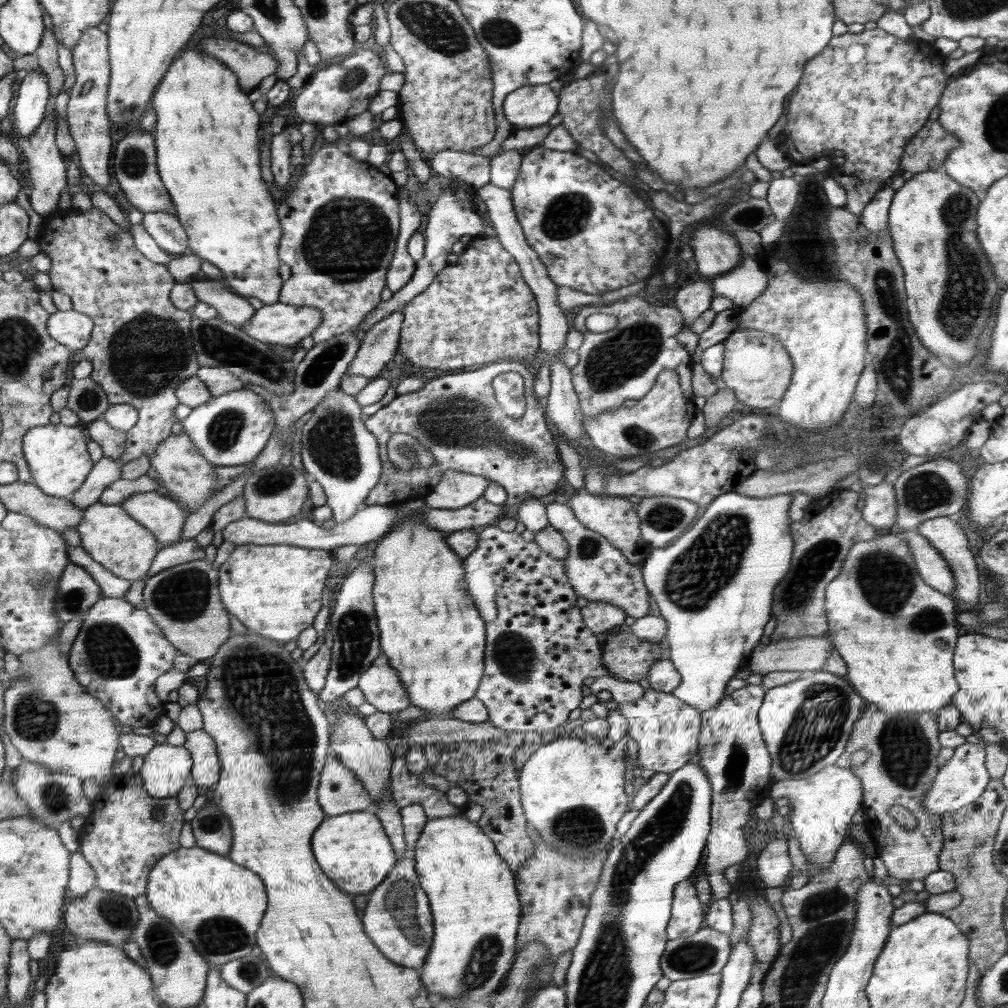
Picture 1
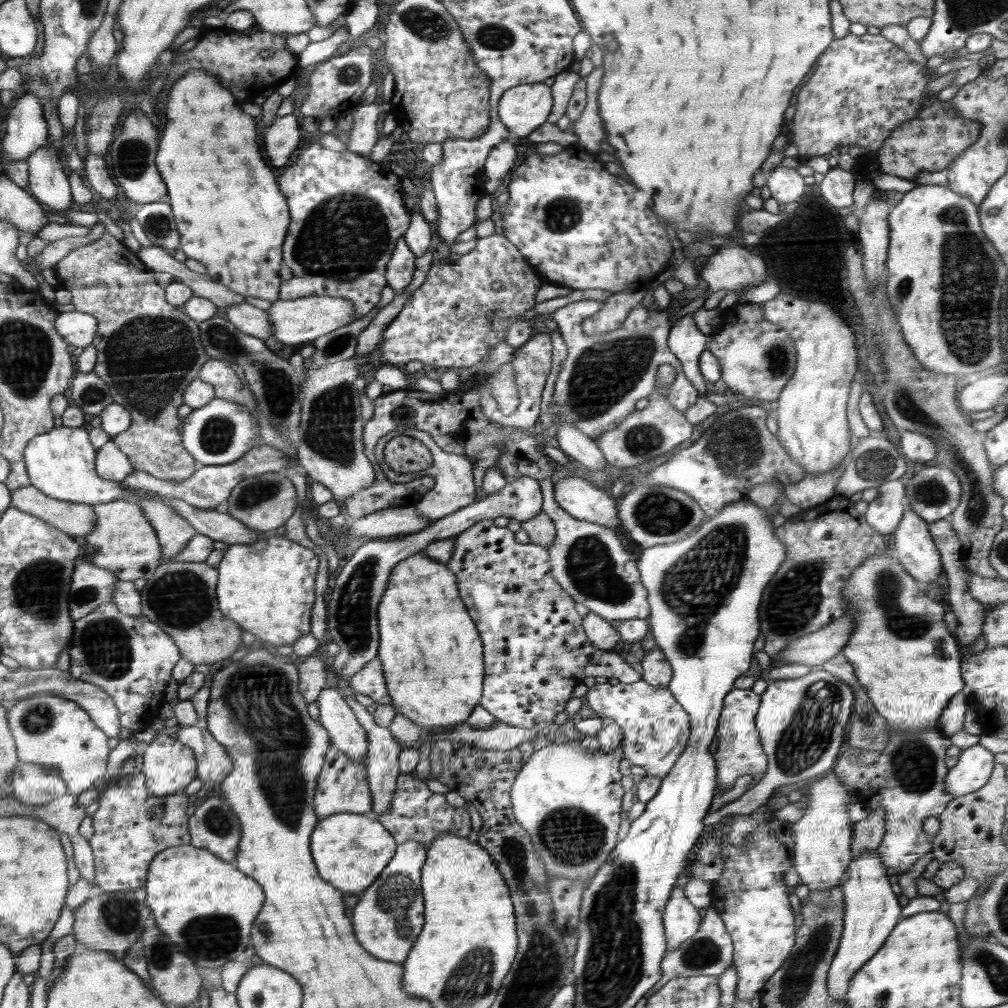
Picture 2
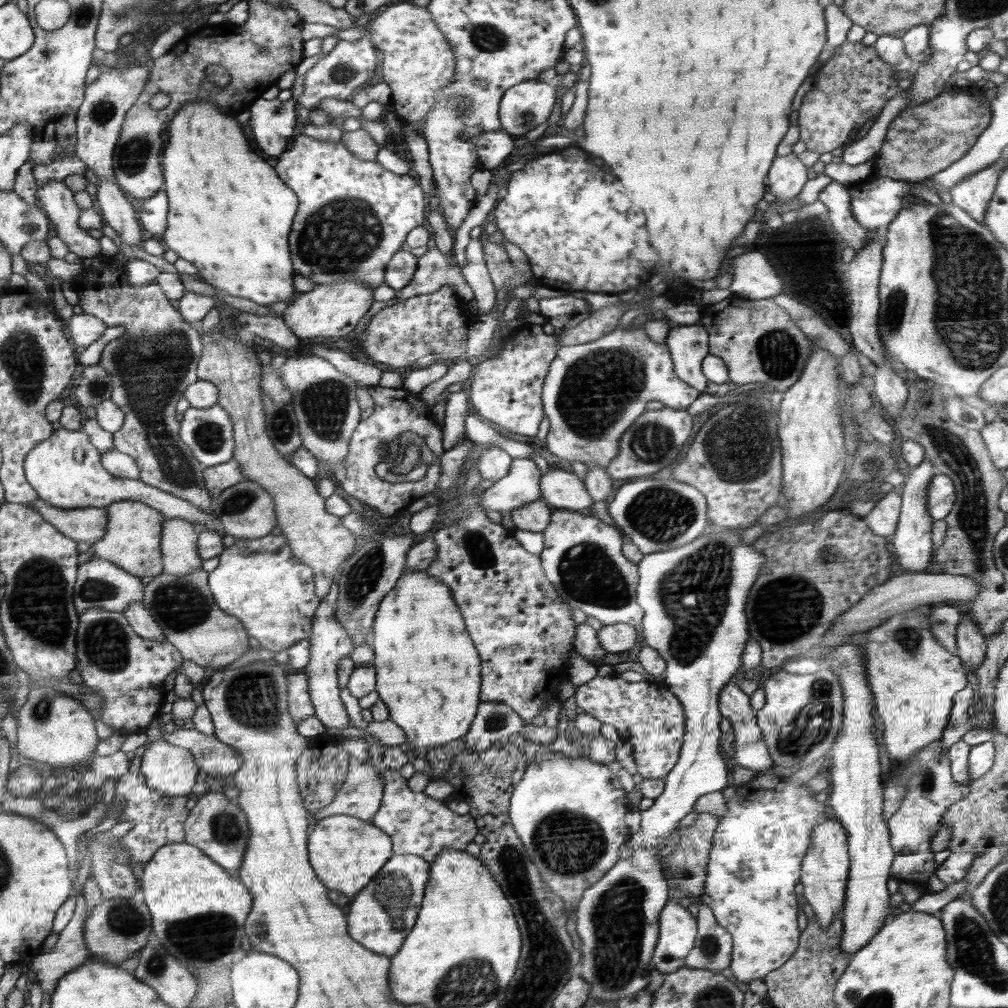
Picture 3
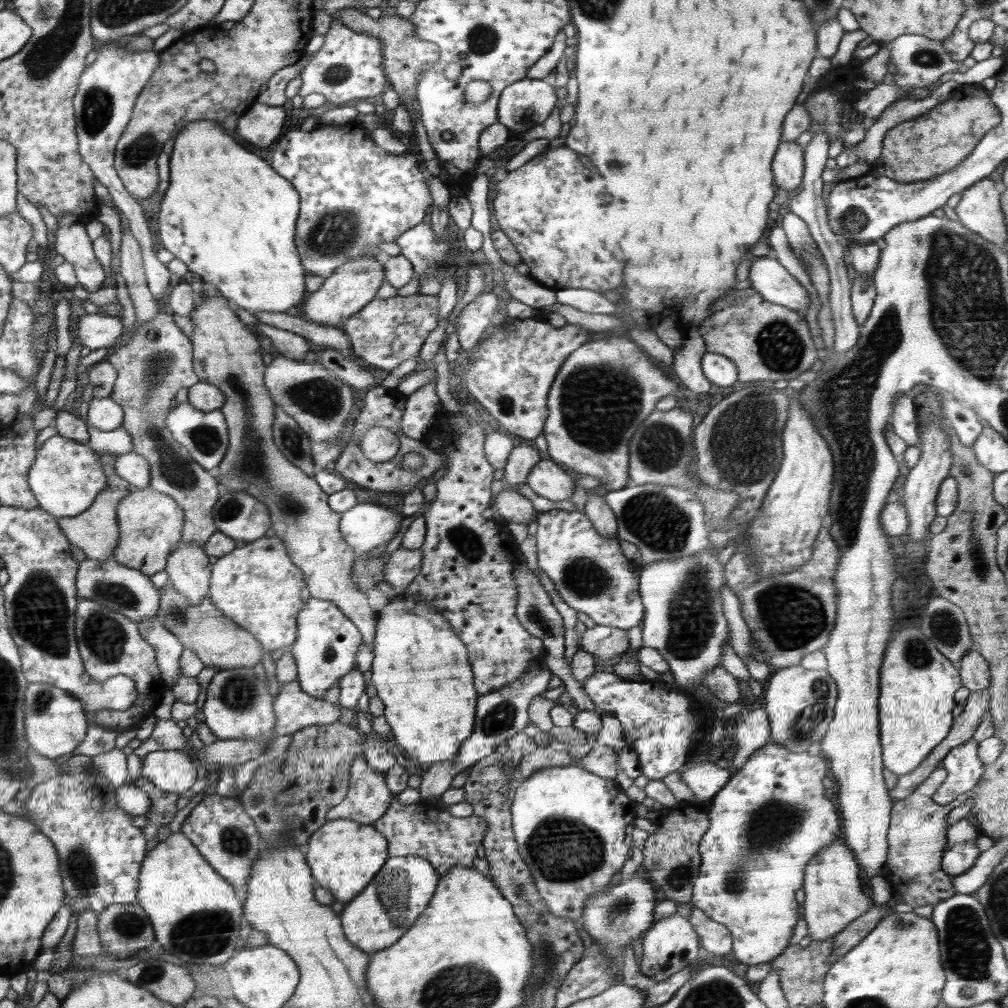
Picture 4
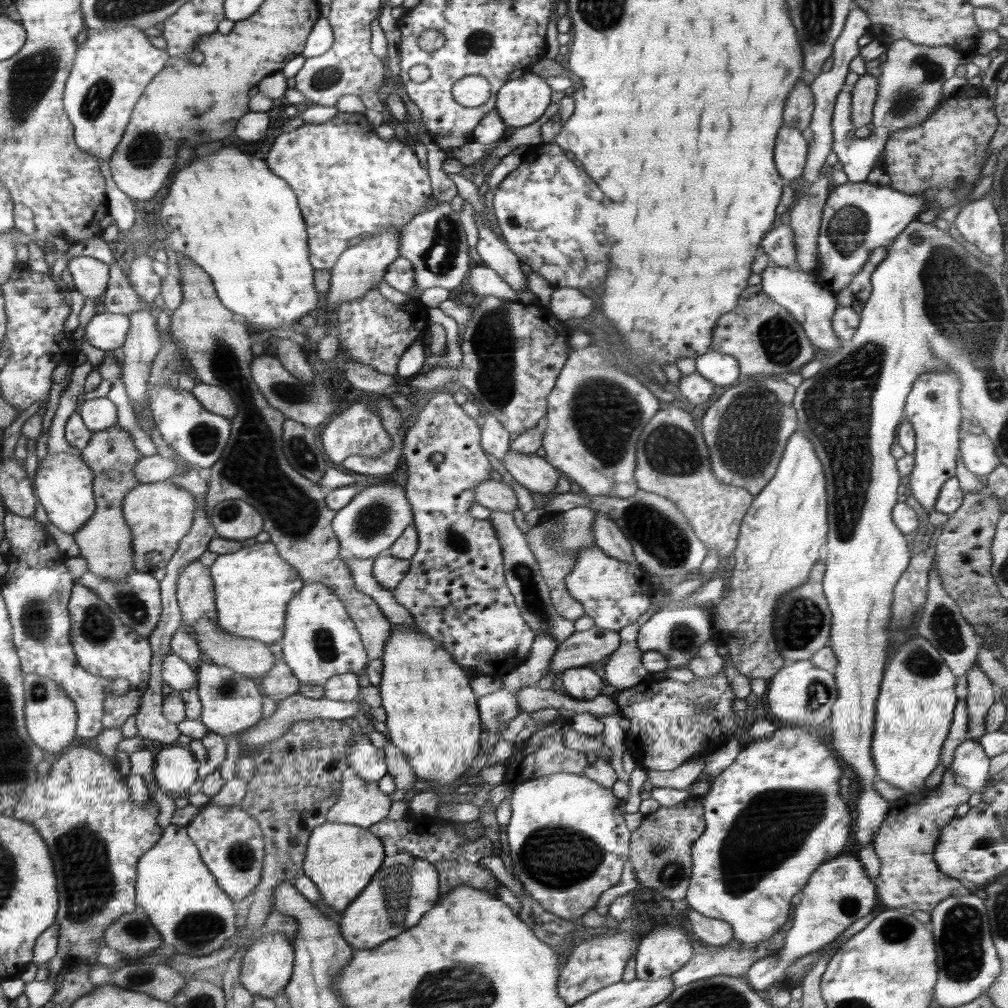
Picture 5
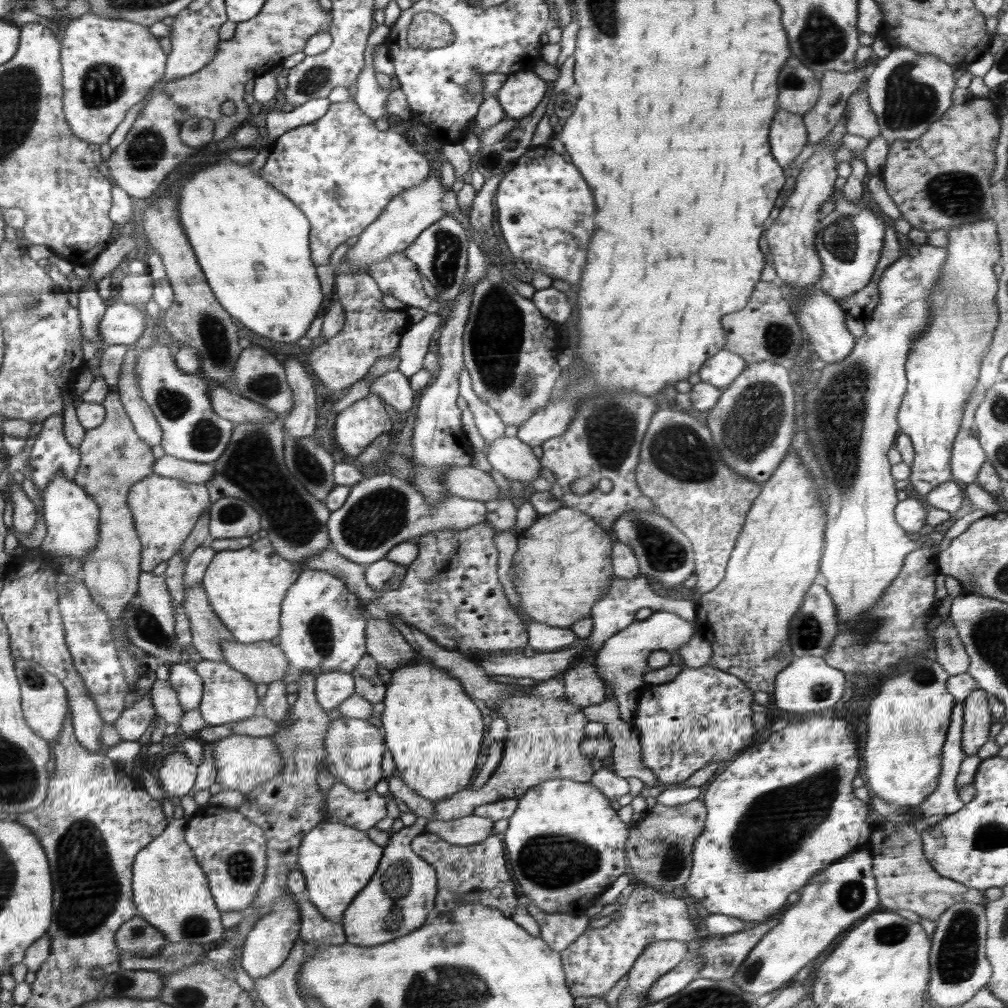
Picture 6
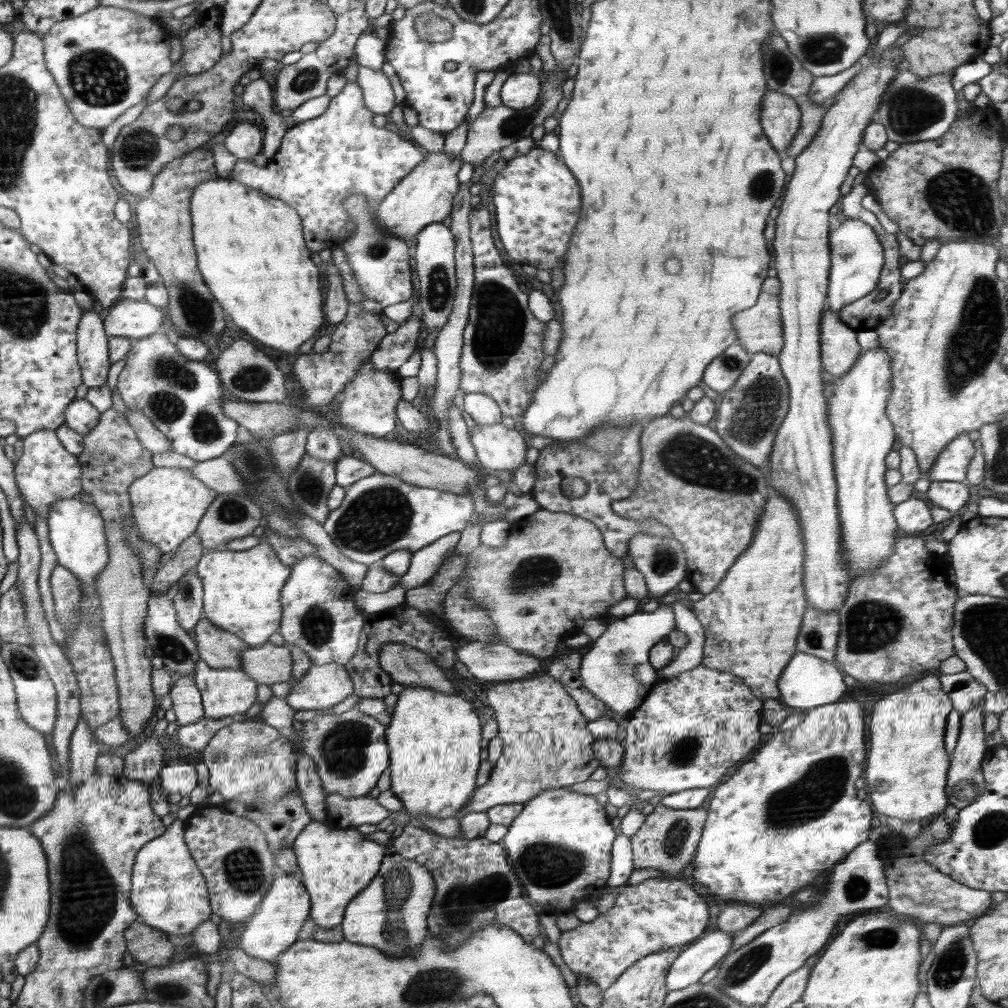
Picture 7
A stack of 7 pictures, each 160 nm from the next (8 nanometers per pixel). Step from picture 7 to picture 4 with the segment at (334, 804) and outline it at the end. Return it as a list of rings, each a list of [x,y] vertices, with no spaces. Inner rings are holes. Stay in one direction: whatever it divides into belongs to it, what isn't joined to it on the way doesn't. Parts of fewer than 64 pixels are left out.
[[[362,753],[350,770],[350,790],[338,806],[327,812],[327,820],[347,818],[373,825],[388,810],[393,794],[386,787],[385,773],[369,767]]]

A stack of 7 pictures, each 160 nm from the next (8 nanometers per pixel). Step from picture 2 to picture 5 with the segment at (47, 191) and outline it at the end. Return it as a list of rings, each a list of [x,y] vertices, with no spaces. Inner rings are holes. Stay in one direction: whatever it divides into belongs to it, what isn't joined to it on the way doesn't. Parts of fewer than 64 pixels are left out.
[[[77,256],[68,260],[76,290],[86,298],[96,299],[95,312],[101,312],[100,302],[109,281],[109,265],[89,256]]]

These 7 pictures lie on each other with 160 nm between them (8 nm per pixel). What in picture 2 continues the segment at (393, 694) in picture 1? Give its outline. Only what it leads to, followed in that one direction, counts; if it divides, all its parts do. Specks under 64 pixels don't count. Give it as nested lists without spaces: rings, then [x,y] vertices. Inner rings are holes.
[[[374,658],[350,678],[350,689],[370,697],[377,704],[390,706],[393,700],[388,696],[387,682],[384,677],[381,660]]]

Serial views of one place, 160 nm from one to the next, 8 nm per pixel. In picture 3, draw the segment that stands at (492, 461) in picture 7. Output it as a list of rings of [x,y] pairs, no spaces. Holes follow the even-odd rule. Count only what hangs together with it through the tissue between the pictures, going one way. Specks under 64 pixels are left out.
[[[551,468],[540,479],[541,499],[553,509],[587,512],[593,504],[585,481],[573,472]]]

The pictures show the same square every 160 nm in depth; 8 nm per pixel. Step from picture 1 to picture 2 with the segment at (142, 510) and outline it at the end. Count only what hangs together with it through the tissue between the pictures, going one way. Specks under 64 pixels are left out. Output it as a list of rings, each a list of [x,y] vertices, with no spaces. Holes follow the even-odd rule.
[[[142,499],[138,503],[142,505],[144,516],[158,533],[163,561],[174,562],[174,556],[178,556],[194,538],[196,529],[171,509],[170,505],[165,505],[164,501]]]

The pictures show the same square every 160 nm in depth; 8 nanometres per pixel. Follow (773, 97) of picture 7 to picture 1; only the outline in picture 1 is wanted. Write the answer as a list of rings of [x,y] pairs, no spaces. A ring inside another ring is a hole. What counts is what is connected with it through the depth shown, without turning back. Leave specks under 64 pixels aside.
[[[793,177],[772,179],[767,191],[766,201],[772,210],[775,220],[786,222],[794,211],[797,196],[800,192],[799,182]]]

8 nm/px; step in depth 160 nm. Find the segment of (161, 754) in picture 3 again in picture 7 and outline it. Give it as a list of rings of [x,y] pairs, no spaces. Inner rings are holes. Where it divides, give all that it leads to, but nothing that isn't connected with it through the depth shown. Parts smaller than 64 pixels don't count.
[[[174,760],[164,765],[160,771],[160,784],[166,793],[178,792],[178,794],[191,794],[198,784],[196,768],[192,764],[180,764]]]

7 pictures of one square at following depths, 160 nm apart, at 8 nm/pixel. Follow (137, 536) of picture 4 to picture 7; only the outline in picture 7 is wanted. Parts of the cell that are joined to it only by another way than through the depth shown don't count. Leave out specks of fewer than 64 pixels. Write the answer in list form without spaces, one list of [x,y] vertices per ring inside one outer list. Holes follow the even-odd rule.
[[[156,468],[136,479],[130,486],[132,517],[144,543],[152,543],[164,552],[176,551],[181,543],[195,534],[207,508],[218,498],[215,489],[208,488],[188,468]]]

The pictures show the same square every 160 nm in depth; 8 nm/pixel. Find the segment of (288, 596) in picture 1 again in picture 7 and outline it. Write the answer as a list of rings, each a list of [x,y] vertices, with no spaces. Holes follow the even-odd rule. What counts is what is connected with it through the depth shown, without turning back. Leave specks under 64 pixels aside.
[[[264,535],[262,537],[264,539],[258,546],[248,550],[206,551],[196,566],[203,585],[203,617],[216,627],[234,633],[252,647],[268,643],[268,638],[281,627],[280,616],[283,616],[283,606],[280,606],[280,590],[283,590],[291,576],[291,567],[283,564],[276,556],[275,549],[268,544],[268,539]]]

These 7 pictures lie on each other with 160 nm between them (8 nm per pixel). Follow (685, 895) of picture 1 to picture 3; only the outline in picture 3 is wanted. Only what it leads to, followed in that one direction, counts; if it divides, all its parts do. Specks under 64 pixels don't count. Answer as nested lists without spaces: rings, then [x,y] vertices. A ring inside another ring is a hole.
[[[668,901],[659,916],[659,937],[651,958],[650,969],[659,970],[662,974],[676,972],[684,967],[684,959],[692,950],[697,935],[696,917],[676,901]]]

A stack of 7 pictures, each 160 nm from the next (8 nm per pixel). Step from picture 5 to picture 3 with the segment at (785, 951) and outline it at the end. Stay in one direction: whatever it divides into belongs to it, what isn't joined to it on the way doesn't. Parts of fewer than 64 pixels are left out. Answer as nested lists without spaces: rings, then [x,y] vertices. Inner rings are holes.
[[[834,816],[827,818],[826,822],[816,824],[816,828],[812,830],[812,840],[801,862],[799,882],[802,883],[804,896],[808,904],[813,907],[818,924],[823,929],[836,917],[842,917],[849,875],[847,835]]]

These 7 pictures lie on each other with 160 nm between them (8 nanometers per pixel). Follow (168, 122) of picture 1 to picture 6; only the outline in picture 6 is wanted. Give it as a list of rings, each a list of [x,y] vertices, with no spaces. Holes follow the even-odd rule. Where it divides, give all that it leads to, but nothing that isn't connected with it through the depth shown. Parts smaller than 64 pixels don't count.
[[[264,152],[255,156],[248,165],[240,165],[226,156],[221,160],[212,168],[194,174],[179,190],[179,223],[187,233],[191,247],[196,248],[195,255],[200,256],[199,263],[204,264],[203,272],[208,272],[212,288],[216,288],[216,298],[233,318],[256,334],[276,342],[298,342],[298,338],[302,338],[310,328],[320,302],[324,300],[316,268],[312,266],[309,247],[311,224],[302,210],[288,200],[288,196],[261,175],[266,162]]]

